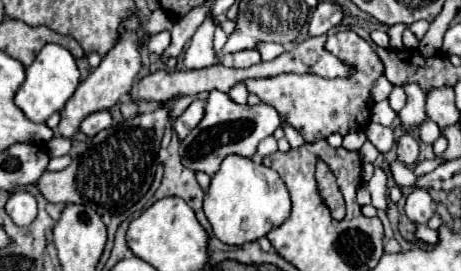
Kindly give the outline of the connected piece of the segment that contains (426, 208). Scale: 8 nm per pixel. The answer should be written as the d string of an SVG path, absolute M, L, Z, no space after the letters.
M413 188L405 202L405 214L413 224L427 224L431 214L435 212L435 202L431 200L429 192L423 188Z

